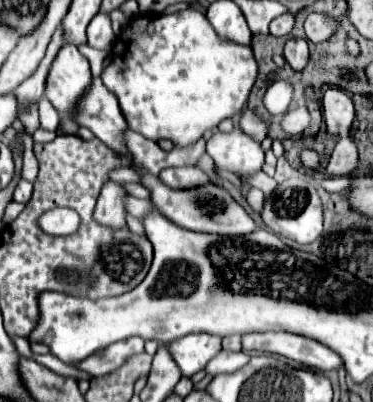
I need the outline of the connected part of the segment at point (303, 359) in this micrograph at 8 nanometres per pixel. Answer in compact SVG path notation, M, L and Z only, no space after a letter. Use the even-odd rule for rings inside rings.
M253 332L253 334L243 334L241 338L243 352L249 350L261 350L261 352L271 352L279 354L285 358L291 358L307 368L315 370L337 370L343 366L343 360L339 358L337 352L327 348L325 344L299 336L299 334L289 334L289 332Z

